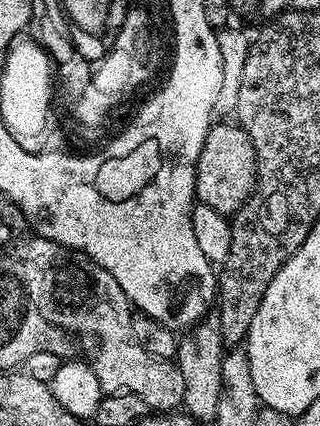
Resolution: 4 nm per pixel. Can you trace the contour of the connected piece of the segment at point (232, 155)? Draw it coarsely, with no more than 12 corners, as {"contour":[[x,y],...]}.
{"contour":[[233,121],[211,125],[194,176],[197,201],[232,216],[258,177]]}

